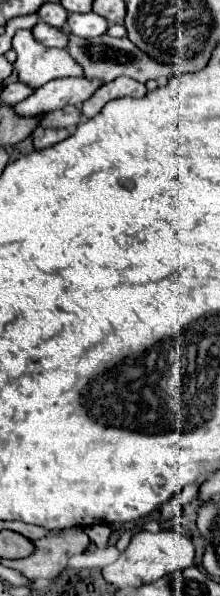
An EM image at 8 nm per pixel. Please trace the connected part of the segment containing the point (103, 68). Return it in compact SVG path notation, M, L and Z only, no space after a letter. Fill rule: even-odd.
M61 29L61 31L69 37L69 43L67 43L69 55L73 55L73 59L77 59L77 63L85 69L87 79L99 79L101 83L109 83L125 75L139 83L145 83L149 79L157 79L161 75L169 75L175 71L173 67L161 67L161 63L153 63L153 59L149 59L143 51L137 51L137 47L133 47L133 43L127 37L115 39L105 33L93 39L83 39L83 37L73 35L69 29Z

